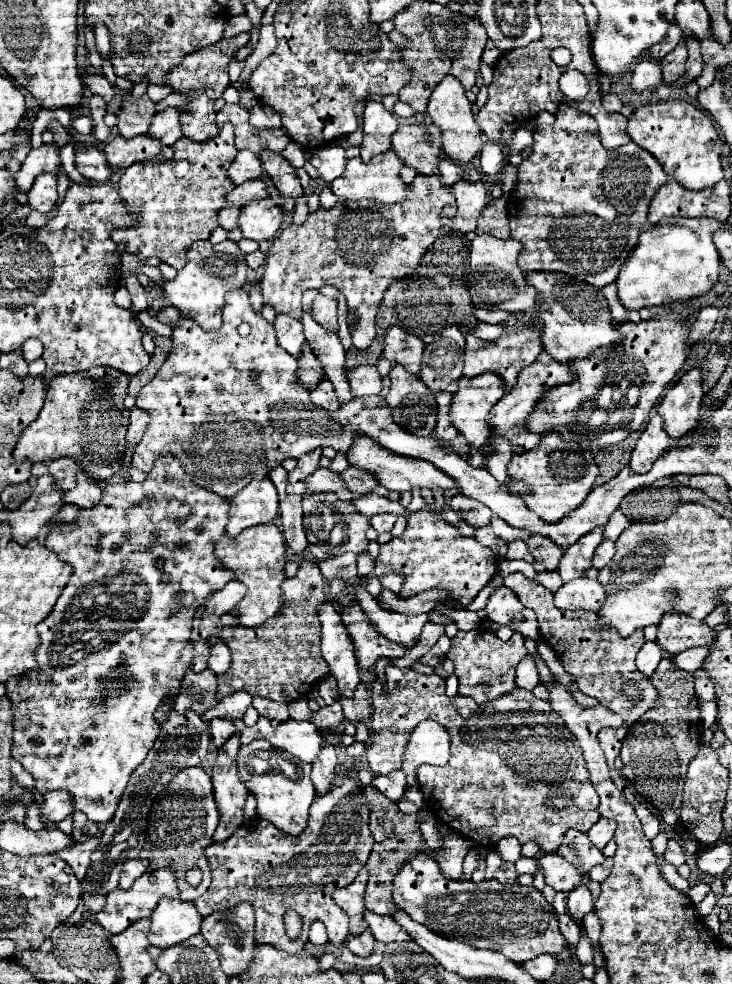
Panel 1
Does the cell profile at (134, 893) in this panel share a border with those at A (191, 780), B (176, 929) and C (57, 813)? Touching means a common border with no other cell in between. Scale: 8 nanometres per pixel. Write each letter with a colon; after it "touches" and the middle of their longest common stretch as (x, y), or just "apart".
A: touches (169, 869)
B: touches (158, 903)
C: apart

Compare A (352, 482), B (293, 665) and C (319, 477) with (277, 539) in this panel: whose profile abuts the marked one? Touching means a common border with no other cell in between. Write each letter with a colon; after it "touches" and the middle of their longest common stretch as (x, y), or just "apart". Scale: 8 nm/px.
A: apart
B: touches (280, 594)
C: apart

